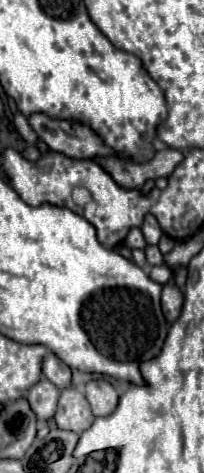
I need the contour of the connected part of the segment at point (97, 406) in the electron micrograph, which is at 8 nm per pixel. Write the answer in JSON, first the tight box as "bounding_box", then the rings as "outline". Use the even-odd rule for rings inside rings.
{"bounding_box":[86,379,118,417],"outline":[[[94,379],[86,383],[86,399],[92,405],[92,413],[100,417],[100,415],[110,415],[116,409],[118,393],[108,381]]]}

